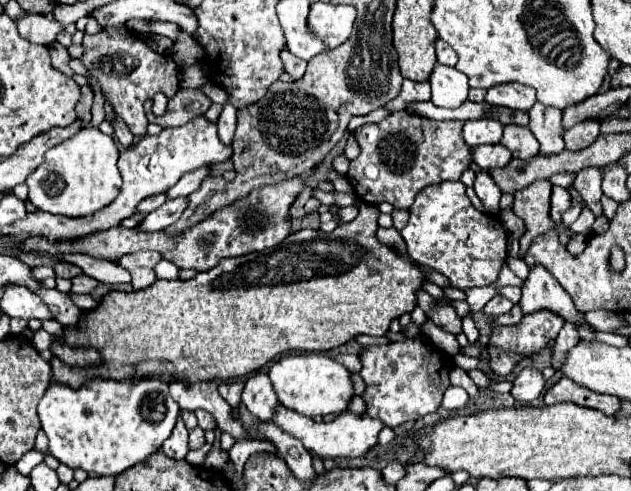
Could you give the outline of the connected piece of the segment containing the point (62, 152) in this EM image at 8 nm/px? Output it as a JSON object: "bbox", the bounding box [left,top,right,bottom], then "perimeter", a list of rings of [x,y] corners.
{"bbox":[28,127,122,217],"perimeter":[[[84,127],[74,137],[48,149],[44,163],[28,175],[28,201],[32,201],[40,211],[66,217],[86,217],[88,213],[96,213],[110,205],[120,193],[122,179],[116,161],[118,147],[114,139],[100,133],[96,127]]]}

